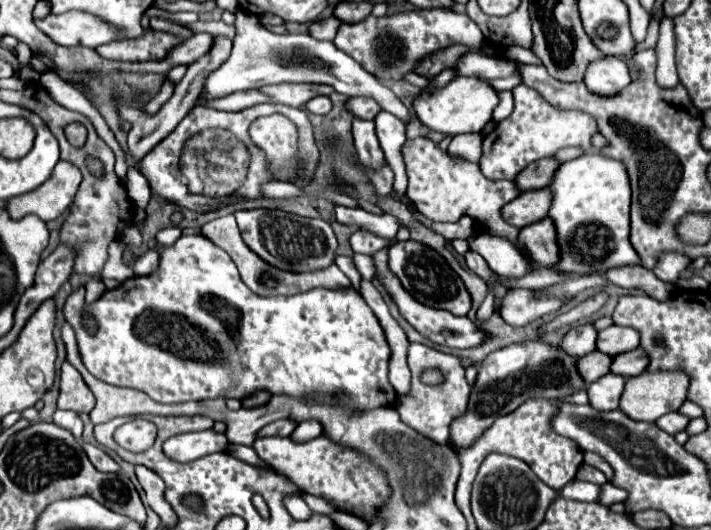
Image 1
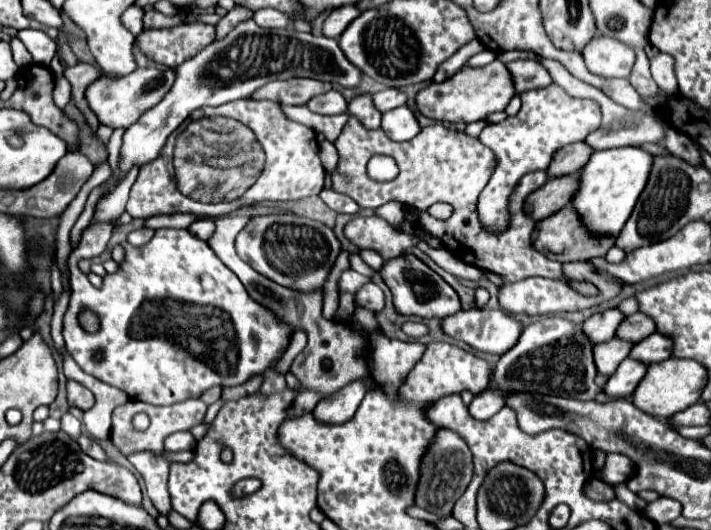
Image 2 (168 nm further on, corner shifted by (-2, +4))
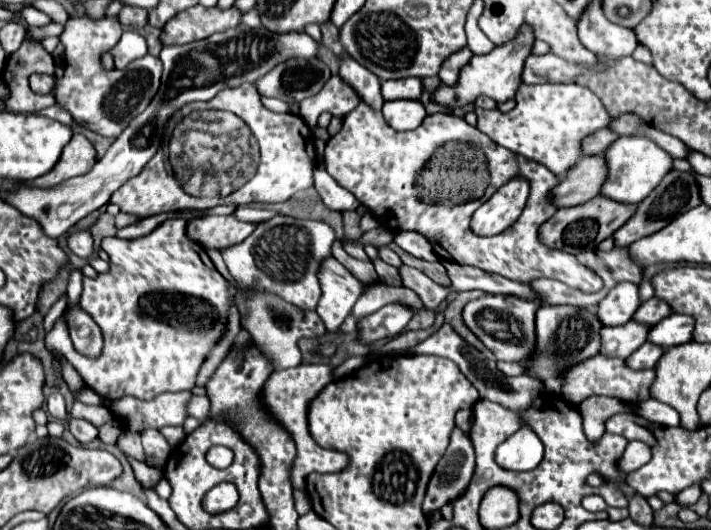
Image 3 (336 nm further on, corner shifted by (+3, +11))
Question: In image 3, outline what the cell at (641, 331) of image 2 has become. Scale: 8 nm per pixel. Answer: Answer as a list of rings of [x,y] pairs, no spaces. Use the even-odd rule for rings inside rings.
[[[652,297],[650,301],[642,303],[642,307],[634,313],[634,319],[646,325],[656,325],[658,321],[662,321],[664,317],[668,317],[672,313],[672,309],[668,309],[666,301],[660,301],[658,297]]]

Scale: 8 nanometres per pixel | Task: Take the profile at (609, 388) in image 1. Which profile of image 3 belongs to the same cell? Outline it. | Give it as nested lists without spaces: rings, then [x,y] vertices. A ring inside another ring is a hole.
[[[644,343],[636,353],[632,353],[626,363],[630,369],[654,369],[658,359],[662,357],[664,349],[660,349],[660,345],[652,345],[652,343]]]

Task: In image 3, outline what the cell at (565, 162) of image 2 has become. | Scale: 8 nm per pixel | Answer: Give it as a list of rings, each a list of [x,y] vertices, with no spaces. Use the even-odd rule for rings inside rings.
[[[604,127],[604,129],[588,135],[582,145],[584,155],[602,155],[608,149],[608,145],[612,145],[614,139],[618,139],[618,135],[610,127]]]

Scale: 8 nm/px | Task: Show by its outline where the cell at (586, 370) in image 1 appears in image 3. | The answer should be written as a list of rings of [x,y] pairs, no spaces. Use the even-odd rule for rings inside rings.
[[[628,321],[618,327],[604,327],[602,329],[602,349],[600,353],[606,357],[620,357],[628,359],[642,343],[648,339],[650,325],[640,321]]]

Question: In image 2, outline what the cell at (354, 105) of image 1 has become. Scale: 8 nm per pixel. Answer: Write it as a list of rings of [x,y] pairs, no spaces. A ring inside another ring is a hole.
[[[387,88],[383,92],[373,94],[373,104],[383,114],[387,110],[393,110],[397,106],[403,106],[405,104],[405,94],[399,92],[399,90],[395,90],[395,88]]]

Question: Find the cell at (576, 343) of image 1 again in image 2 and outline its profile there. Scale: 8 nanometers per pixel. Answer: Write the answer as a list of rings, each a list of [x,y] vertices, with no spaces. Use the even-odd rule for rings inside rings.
[[[611,308],[611,310],[589,316],[581,324],[581,328],[585,330],[585,336],[589,336],[589,340],[593,340],[593,344],[599,344],[599,342],[611,340],[615,336],[615,330],[621,320],[623,320],[623,314],[617,308]]]

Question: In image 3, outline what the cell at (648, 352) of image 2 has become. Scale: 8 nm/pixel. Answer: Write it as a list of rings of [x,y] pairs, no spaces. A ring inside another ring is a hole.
[[[672,313],[670,317],[662,319],[652,327],[648,333],[648,341],[662,345],[662,347],[674,347],[692,341],[692,329],[694,329],[694,317]]]

